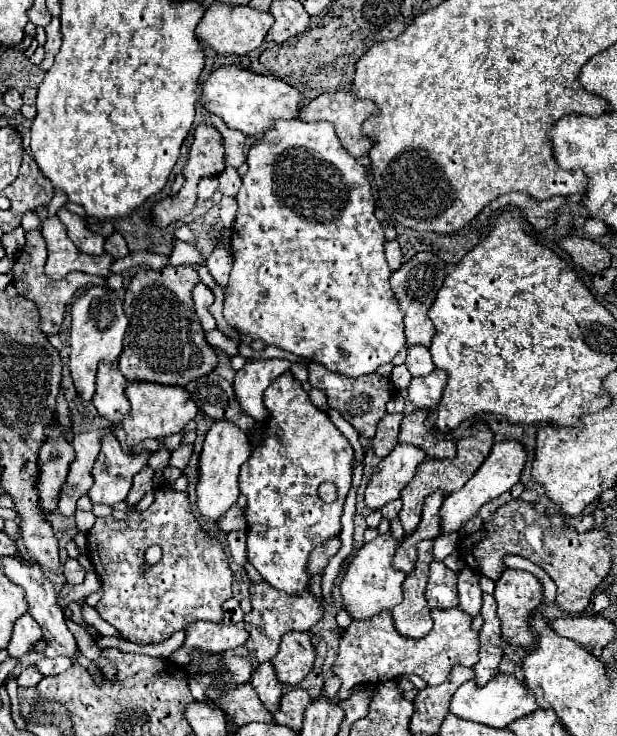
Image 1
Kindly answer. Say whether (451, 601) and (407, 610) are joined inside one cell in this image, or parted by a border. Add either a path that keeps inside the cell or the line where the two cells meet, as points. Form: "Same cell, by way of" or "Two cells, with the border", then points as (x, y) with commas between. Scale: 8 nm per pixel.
Two cells, with the border (430, 610), (425, 598), (425, 590), (428, 580), (429, 564), (431, 564), (431, 562), (434, 561)

